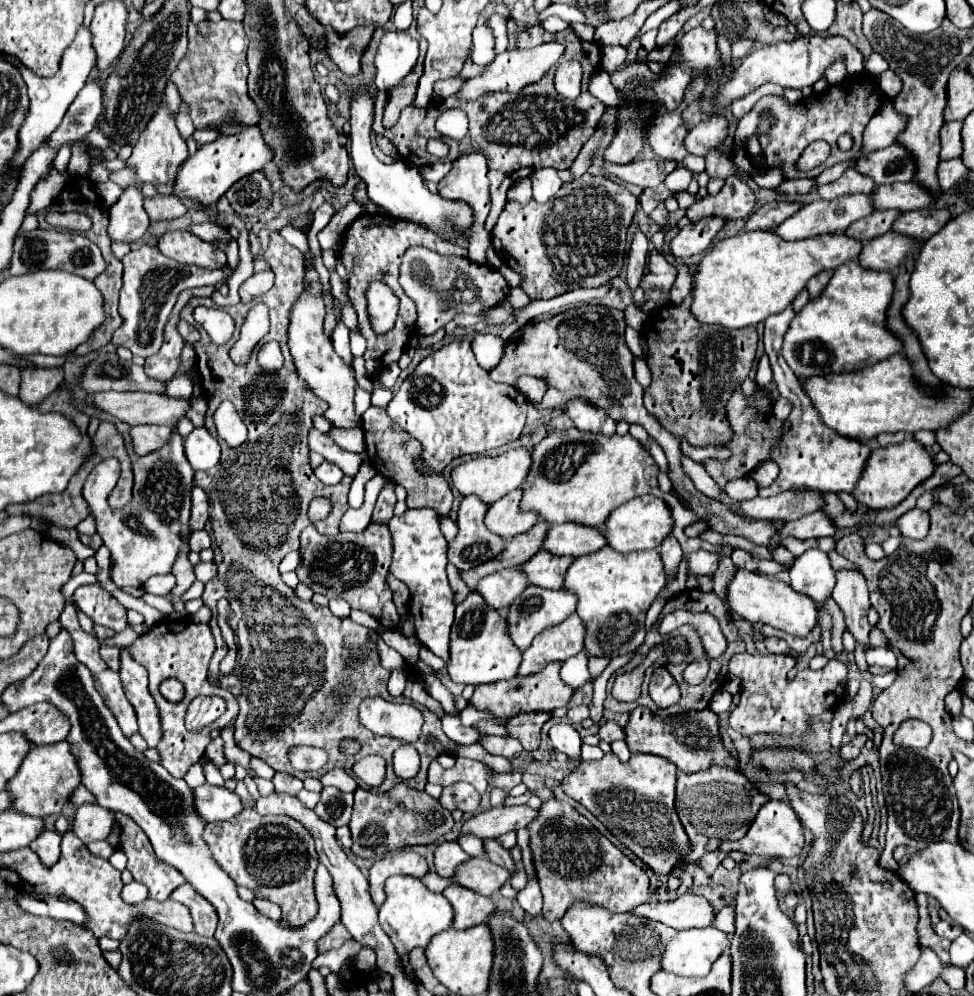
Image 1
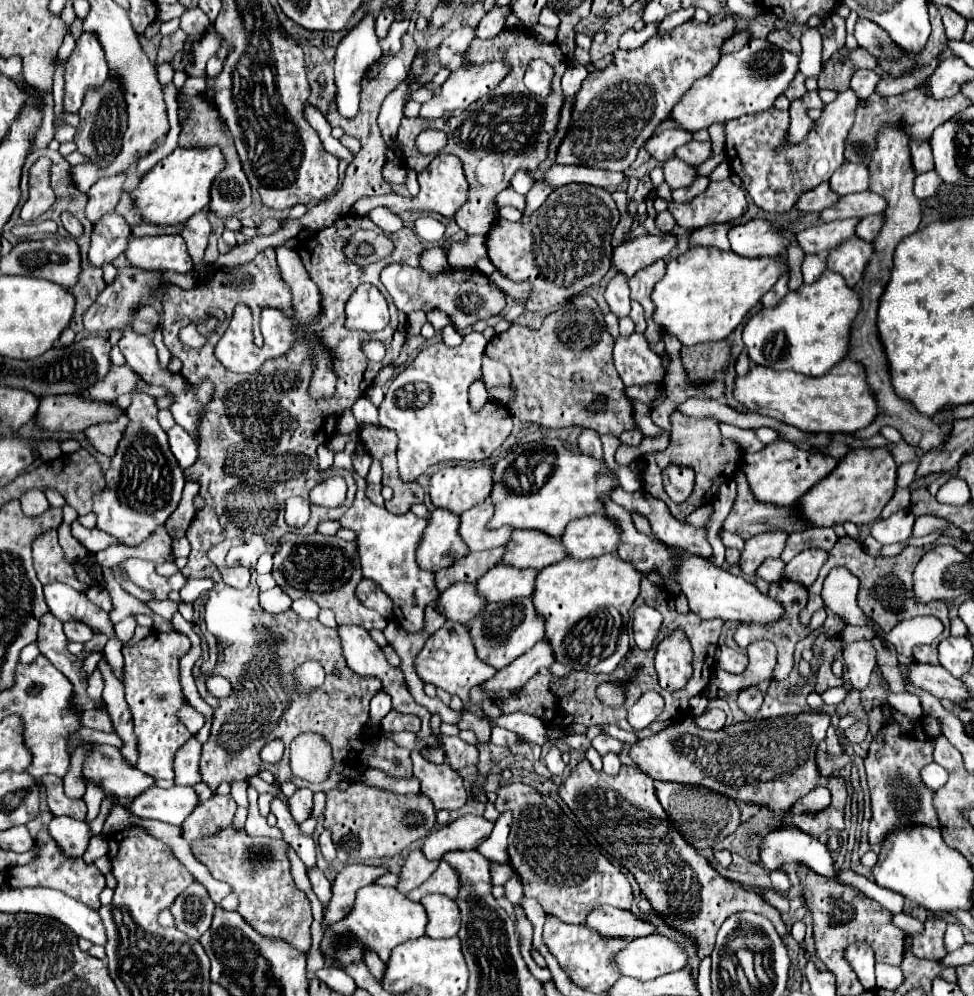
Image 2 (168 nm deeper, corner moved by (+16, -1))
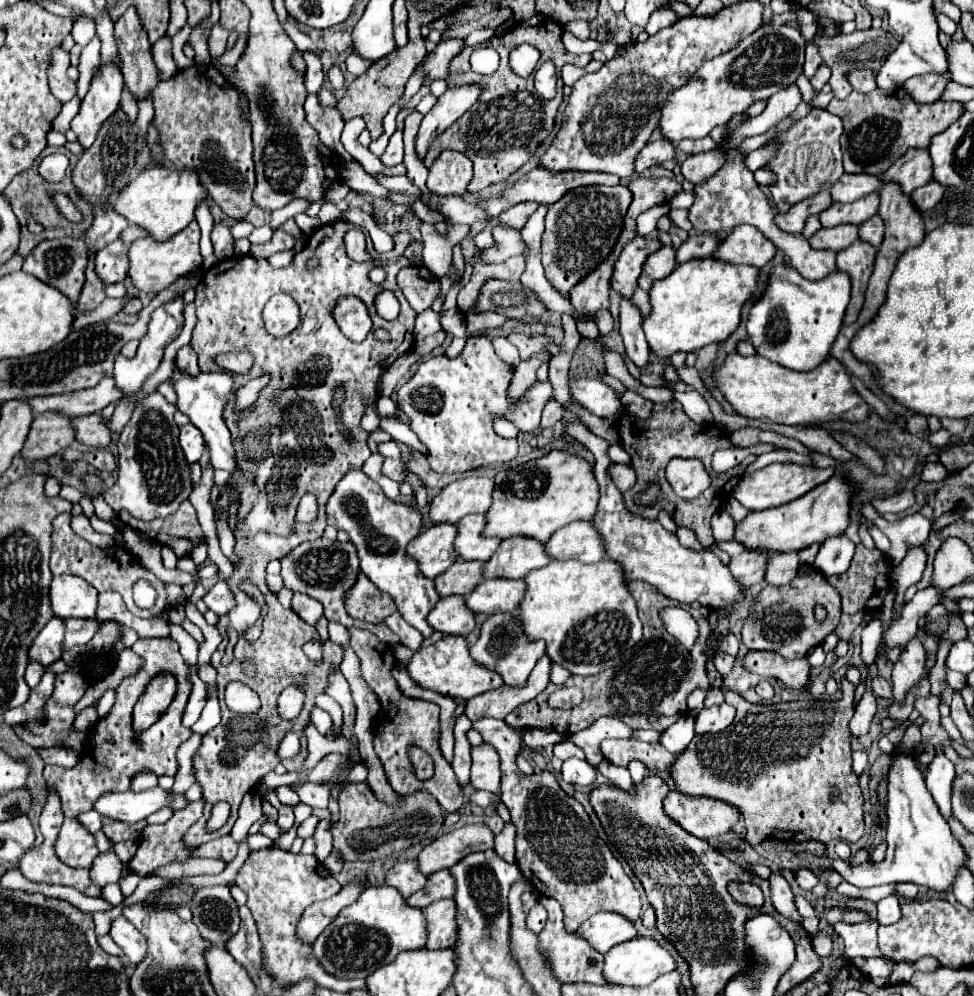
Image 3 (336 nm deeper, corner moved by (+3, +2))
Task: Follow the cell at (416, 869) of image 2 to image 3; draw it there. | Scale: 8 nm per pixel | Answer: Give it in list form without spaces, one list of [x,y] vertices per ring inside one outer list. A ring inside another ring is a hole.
[[[417,860],[397,862],[385,872],[385,884],[399,890],[403,898],[409,898],[413,892],[421,890],[427,882],[427,876],[417,874]]]

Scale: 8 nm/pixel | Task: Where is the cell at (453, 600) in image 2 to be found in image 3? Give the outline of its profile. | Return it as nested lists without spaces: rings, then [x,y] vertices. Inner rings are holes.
[[[441,598],[429,612],[427,624],[445,636],[467,636],[475,628],[475,614],[465,612],[465,598]]]

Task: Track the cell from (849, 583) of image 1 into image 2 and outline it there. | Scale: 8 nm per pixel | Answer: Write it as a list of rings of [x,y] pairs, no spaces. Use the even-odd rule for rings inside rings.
[[[870,641],[842,643],[844,667],[854,689],[864,689],[870,681],[870,675],[876,665],[876,649]]]

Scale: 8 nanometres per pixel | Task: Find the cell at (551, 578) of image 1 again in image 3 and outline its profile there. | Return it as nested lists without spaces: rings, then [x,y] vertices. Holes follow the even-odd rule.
[[[493,578],[493,582],[483,580],[467,598],[465,606],[475,614],[497,614],[497,612],[513,612],[517,602],[521,602],[521,590],[525,590],[523,580],[505,582]]]

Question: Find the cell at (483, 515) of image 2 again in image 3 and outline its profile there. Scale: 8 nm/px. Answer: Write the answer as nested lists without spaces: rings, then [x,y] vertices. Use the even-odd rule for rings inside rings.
[[[469,514],[457,522],[457,538],[453,542],[455,552],[461,560],[471,562],[471,560],[483,560],[497,550],[499,542],[497,538],[485,538],[481,536],[481,530],[485,526],[485,516],[483,514]]]

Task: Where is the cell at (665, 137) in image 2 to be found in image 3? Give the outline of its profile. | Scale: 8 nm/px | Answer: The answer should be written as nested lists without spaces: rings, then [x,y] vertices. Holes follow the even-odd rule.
[[[665,140],[649,142],[635,158],[635,172],[641,174],[643,170],[647,170],[655,164],[663,164],[673,158],[675,158],[675,146],[669,146],[669,142],[665,142]]]

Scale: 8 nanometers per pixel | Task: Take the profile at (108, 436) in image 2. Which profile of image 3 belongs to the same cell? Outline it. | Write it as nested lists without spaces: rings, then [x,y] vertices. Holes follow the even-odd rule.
[[[91,414],[85,418],[73,418],[71,426],[75,428],[75,440],[89,448],[101,448],[107,446],[113,438],[107,428],[107,422],[101,418],[101,414]]]

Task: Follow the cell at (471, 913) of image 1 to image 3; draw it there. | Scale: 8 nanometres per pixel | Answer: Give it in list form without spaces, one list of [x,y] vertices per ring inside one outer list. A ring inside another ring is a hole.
[[[439,900],[423,908],[427,920],[427,950],[443,950],[451,948],[457,942],[457,924],[455,924],[455,902]]]

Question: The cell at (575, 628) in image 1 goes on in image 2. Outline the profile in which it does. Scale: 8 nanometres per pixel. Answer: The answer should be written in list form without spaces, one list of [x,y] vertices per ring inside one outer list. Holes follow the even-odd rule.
[[[544,637],[528,653],[520,655],[516,661],[500,669],[490,681],[484,683],[484,687],[488,691],[512,691],[512,689],[524,687],[530,677],[534,677],[542,669],[548,669],[554,661],[556,659],[554,659],[552,645]]]

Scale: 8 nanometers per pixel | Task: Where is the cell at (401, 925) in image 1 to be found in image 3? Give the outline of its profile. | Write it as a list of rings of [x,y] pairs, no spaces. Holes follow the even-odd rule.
[[[369,886],[359,898],[343,908],[323,934],[311,944],[321,968],[335,978],[367,978],[379,966],[393,962],[399,952],[425,946],[425,916],[419,908],[405,906],[391,886]]]

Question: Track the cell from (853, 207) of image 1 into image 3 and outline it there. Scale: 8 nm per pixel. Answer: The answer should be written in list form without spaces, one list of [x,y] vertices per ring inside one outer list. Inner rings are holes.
[[[737,226],[737,230],[729,232],[723,242],[719,242],[713,258],[729,264],[749,264],[761,268],[775,256],[775,252],[775,244],[759,230],[753,230],[753,226]]]

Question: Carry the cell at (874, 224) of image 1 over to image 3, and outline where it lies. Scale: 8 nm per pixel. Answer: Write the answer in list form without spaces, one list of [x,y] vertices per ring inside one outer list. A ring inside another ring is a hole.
[[[833,226],[833,228],[821,228],[809,238],[809,244],[813,250],[845,250],[849,244],[857,240],[857,226]]]

